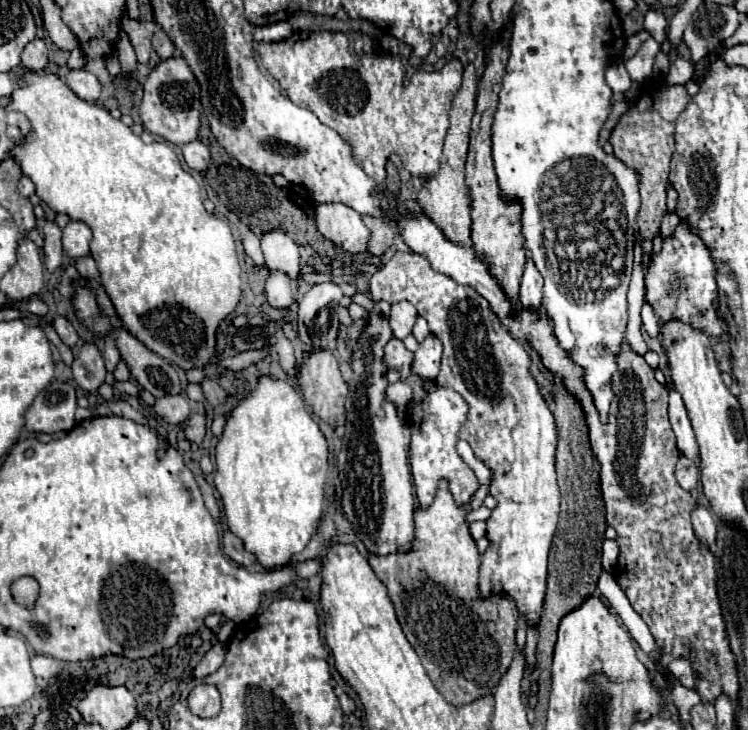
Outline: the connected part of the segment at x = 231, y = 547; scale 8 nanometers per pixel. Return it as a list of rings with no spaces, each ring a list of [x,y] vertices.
[[[231,532],[223,534],[223,554],[227,558],[231,558],[239,566],[245,566],[245,568],[253,568],[255,566],[255,556],[245,552],[243,542],[235,534],[231,534]]]

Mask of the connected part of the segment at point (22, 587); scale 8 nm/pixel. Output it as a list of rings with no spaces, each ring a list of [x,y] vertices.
[[[19,578],[17,582],[13,582],[11,586],[11,592],[13,592],[13,598],[15,602],[31,608],[33,602],[37,600],[37,592],[39,592],[39,586],[33,578]]]

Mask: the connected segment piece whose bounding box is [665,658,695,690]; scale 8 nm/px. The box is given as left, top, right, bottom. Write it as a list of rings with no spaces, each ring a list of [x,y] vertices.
[[[670,658],[666,662],[671,673],[679,679],[681,684],[690,690],[695,690],[695,679],[691,663],[688,659]]]

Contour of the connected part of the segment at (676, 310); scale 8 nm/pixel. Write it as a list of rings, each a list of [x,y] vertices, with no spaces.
[[[683,220],[675,232],[663,240],[661,252],[651,254],[645,270],[645,302],[653,308],[659,324],[669,320],[685,320],[691,328],[705,332],[711,340],[719,340],[725,320],[719,316],[719,294],[717,294],[717,264],[711,256],[711,248],[691,232],[687,220]]]

